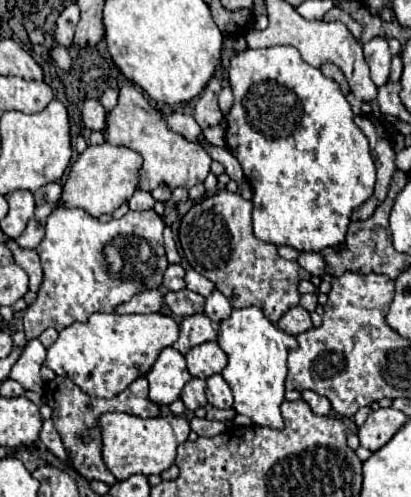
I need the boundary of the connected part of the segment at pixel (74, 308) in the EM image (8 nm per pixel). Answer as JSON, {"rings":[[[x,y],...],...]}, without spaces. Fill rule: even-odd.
{"rings":[[[55,208],[47,218],[47,234],[35,248],[41,258],[45,278],[37,292],[37,300],[23,314],[27,342],[39,338],[39,334],[47,328],[61,332],[75,322],[87,322],[95,312],[113,312],[119,304],[129,302],[137,292],[159,288],[163,272],[169,266],[163,250],[163,228],[165,224],[155,210],[129,210],[119,220],[101,222],[81,208]]]}

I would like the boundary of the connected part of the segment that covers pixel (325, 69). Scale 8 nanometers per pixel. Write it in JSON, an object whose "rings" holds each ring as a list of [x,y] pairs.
{"rings":[[[325,64],[325,66],[321,66],[321,72],[323,72],[327,78],[335,80],[335,82],[341,86],[341,92],[343,92],[345,96],[349,94],[349,86],[347,86],[347,80],[345,80],[343,72],[341,72],[337,66],[333,66],[333,64]]]}

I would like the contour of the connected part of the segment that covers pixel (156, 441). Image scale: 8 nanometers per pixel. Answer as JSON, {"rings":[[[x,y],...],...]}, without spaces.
{"rings":[[[109,412],[101,416],[103,426],[103,460],[115,478],[127,480],[133,474],[161,474],[175,464],[175,450],[189,438],[189,422],[183,416],[139,418],[131,414]]]}

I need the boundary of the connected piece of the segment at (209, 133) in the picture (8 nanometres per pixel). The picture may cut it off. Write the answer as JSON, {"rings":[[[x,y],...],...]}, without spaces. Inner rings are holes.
{"rings":[[[217,124],[217,126],[209,126],[209,128],[203,128],[201,134],[203,134],[203,142],[207,142],[209,146],[219,146],[219,148],[225,146],[225,142],[223,142],[225,130],[221,128],[221,124]]]}

